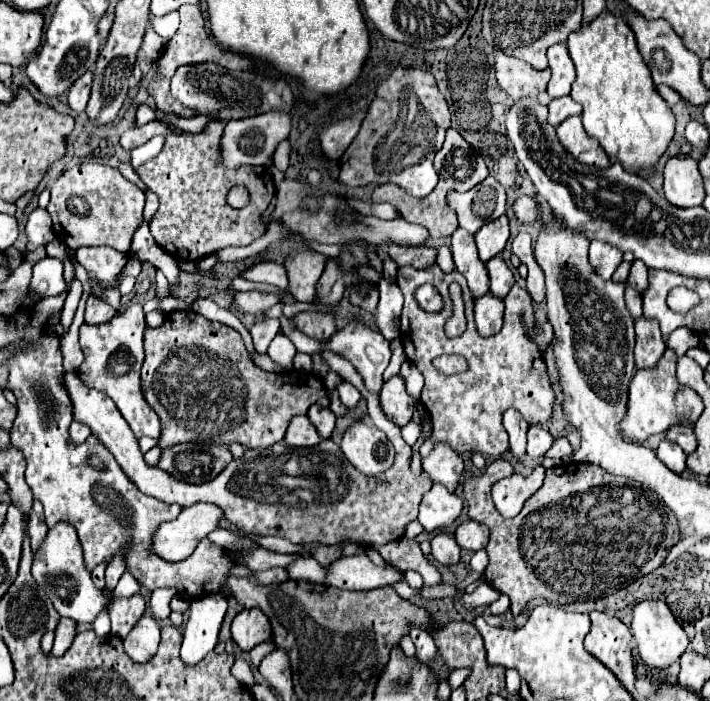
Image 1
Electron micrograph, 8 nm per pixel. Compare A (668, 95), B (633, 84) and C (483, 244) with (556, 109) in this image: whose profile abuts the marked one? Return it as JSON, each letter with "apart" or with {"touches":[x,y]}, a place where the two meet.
{"A":"apart","B":{"touches":[578,103]},"C":"apart"}

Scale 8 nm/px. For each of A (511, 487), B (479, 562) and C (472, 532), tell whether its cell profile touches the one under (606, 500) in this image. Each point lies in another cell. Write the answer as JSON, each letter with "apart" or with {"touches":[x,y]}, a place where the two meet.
{"A":{"touches":[491,495]},"B":{"touches":[488,560]},"C":{"touches":[486,527]}}

